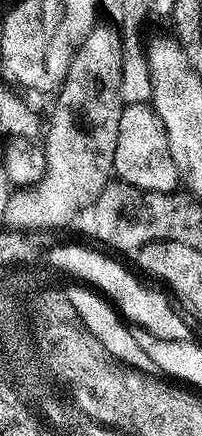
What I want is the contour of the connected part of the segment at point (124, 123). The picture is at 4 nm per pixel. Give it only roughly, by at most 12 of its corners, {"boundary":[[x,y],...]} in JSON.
{"boundary":[[148,103],[125,106],[114,175],[175,192],[166,125]]}

